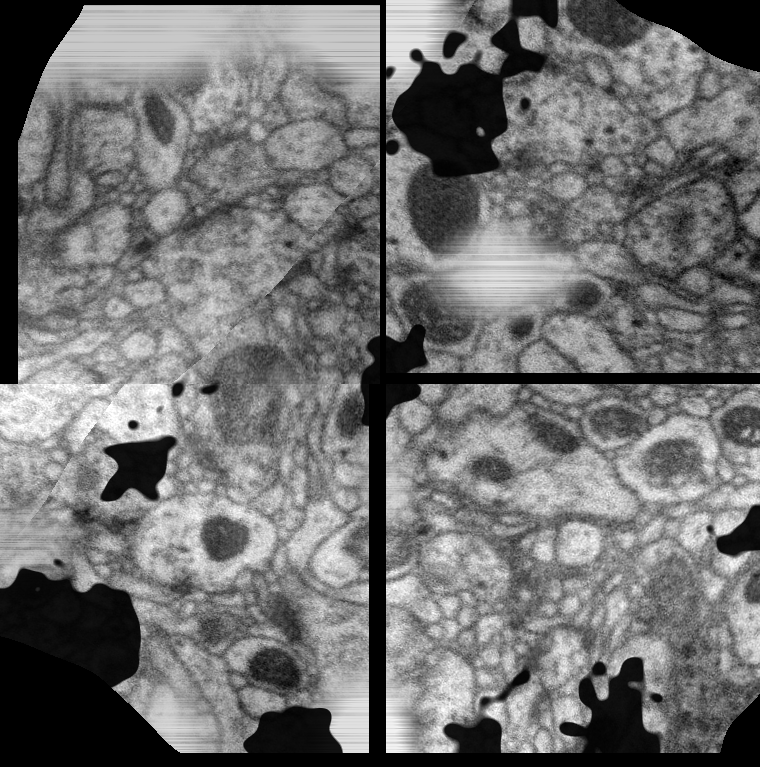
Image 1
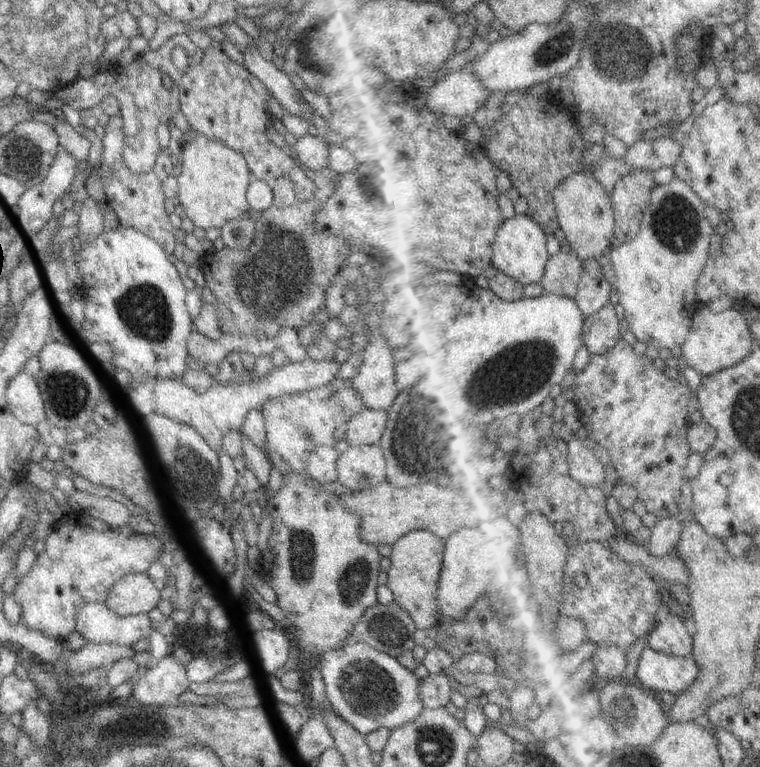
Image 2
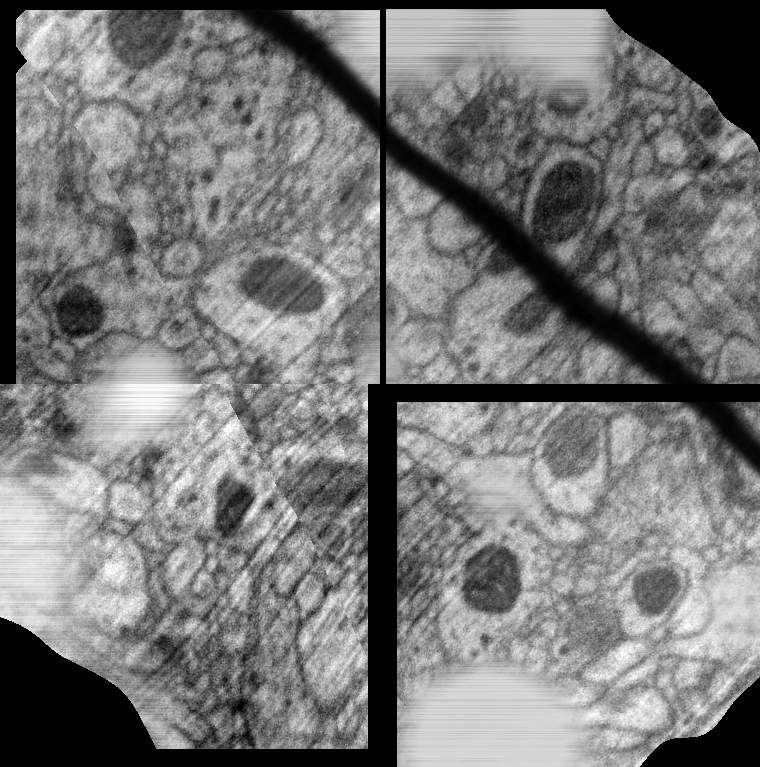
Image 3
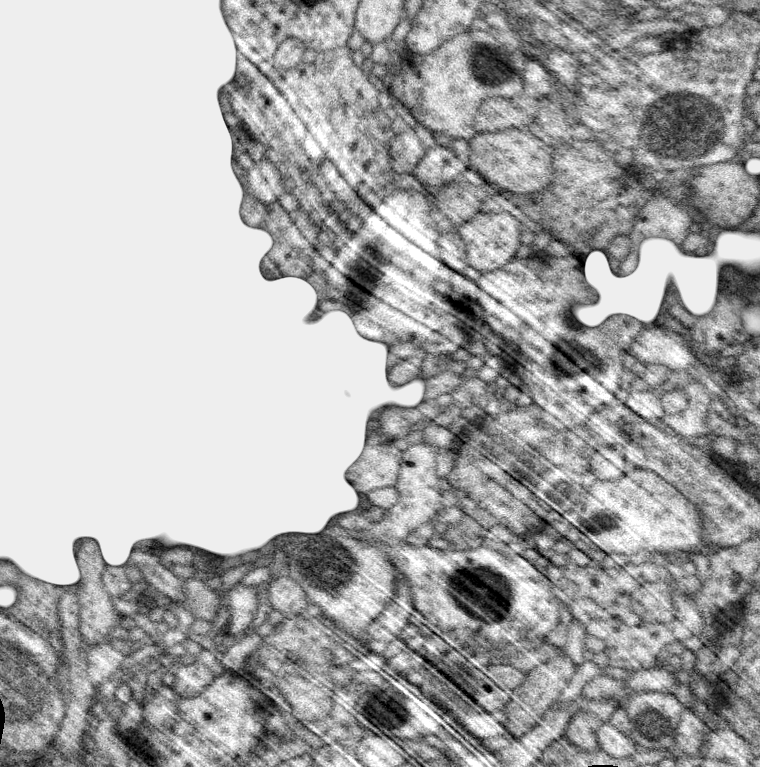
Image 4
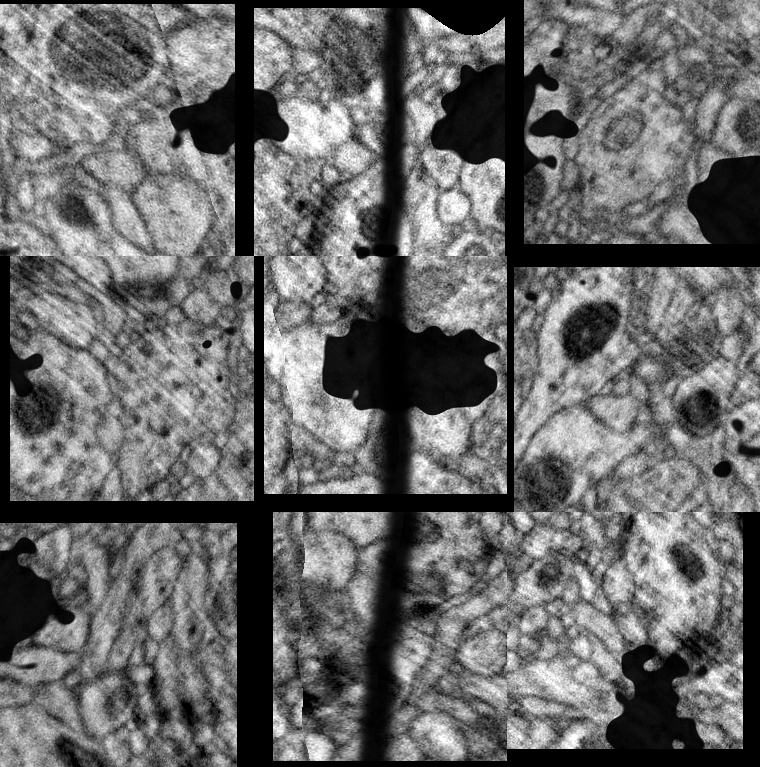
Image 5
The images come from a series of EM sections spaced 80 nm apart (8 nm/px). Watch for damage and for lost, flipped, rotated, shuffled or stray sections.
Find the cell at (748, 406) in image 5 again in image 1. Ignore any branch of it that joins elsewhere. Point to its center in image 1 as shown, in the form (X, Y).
(257, 702)

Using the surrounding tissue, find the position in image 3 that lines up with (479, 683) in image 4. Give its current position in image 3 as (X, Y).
(567, 641)

